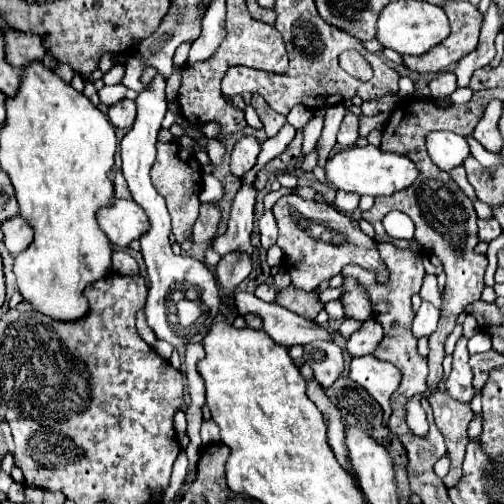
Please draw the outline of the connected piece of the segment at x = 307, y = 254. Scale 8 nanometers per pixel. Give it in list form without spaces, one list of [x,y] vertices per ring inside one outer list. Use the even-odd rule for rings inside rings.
[[[294,194],[282,196],[274,204],[274,216],[280,228],[278,246],[286,258],[286,270],[292,276],[294,288],[302,288],[306,292],[316,290],[320,284],[330,282],[346,264],[358,264],[378,276],[378,282],[386,280],[386,264],[382,264],[376,242],[362,234],[358,222],[350,216],[340,214],[332,206],[324,206],[320,202],[308,202]],[[324,230],[334,230],[336,234],[322,234]]]

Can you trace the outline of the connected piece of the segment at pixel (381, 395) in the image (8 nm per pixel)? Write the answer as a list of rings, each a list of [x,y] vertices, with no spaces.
[[[372,354],[354,358],[350,364],[350,378],[362,386],[384,410],[384,426],[390,420],[390,396],[400,384],[400,370],[390,362],[380,362]]]

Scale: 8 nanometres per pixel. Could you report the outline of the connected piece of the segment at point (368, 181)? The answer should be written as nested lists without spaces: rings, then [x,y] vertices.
[[[368,144],[364,148],[354,146],[354,148],[344,148],[338,150],[334,156],[330,156],[326,160],[326,180],[328,184],[332,184],[336,190],[344,190],[344,192],[356,192],[356,194],[370,194],[370,196],[390,196],[398,190],[408,188],[416,176],[418,170],[414,166],[412,160],[408,160],[406,156],[398,156],[398,154],[384,154],[380,152],[380,148]]]

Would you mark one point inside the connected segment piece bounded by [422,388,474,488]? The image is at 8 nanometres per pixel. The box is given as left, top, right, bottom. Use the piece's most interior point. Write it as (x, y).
(452, 417)

